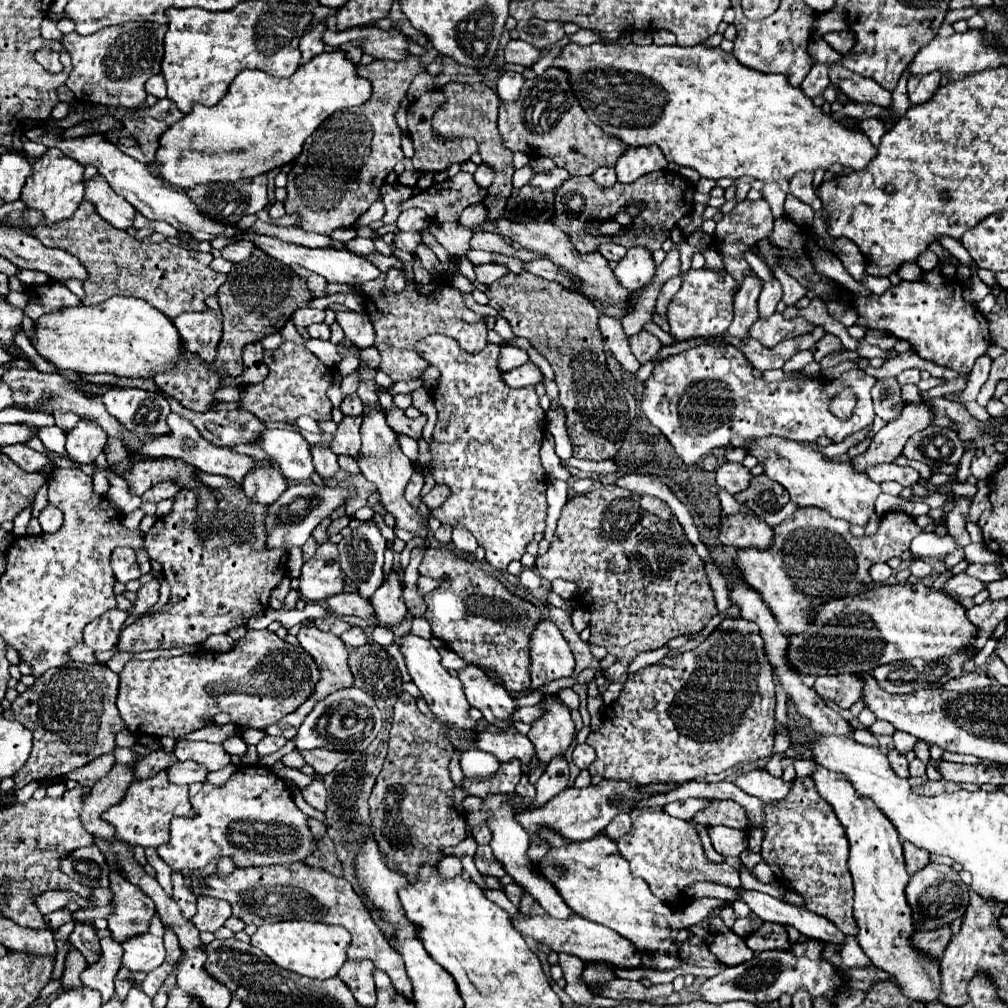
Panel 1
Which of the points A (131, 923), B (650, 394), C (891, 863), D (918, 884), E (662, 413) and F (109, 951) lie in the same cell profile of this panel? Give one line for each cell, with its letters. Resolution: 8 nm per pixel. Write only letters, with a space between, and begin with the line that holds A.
A
B E
C
D
F

